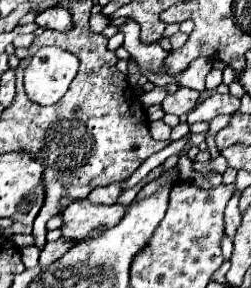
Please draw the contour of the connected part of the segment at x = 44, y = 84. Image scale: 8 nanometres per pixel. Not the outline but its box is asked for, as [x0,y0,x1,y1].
[24,46,79,106]

